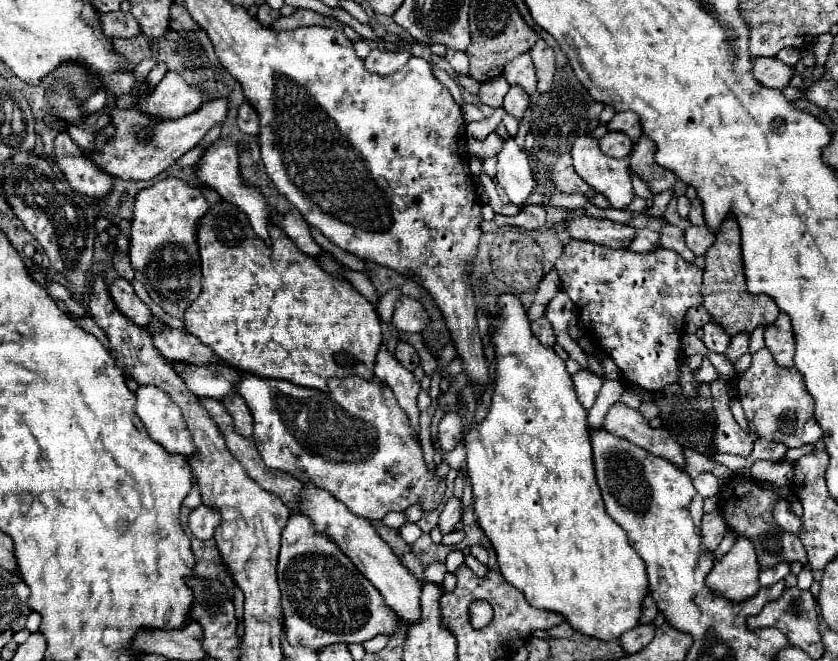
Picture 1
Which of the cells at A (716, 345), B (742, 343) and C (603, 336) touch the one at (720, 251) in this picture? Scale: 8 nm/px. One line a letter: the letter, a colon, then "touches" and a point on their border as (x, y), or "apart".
A: touches (722, 327)
B: touches (741, 332)
C: touches (701, 287)

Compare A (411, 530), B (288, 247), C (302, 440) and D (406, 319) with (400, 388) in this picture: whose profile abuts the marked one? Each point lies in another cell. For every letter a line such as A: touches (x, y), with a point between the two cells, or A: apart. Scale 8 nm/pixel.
A: apart
B: touches (375, 359)
C: touches (397, 403)
D: apart

